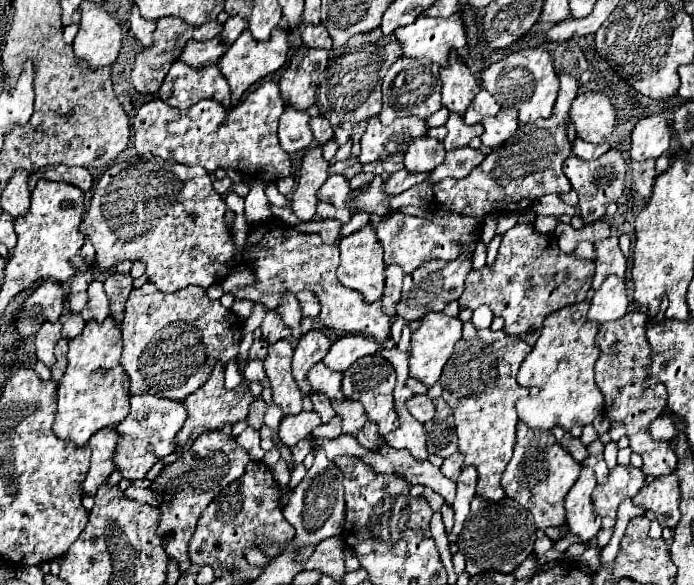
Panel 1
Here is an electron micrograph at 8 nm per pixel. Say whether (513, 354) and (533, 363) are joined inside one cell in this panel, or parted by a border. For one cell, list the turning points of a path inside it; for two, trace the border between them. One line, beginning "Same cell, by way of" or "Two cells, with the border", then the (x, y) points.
Two cells, with the border (518, 400), (523, 399), (523, 397), (534, 397), (537, 394), (537, 389), (520, 386), (516, 380), (520, 364), (533, 350), (533, 347)

